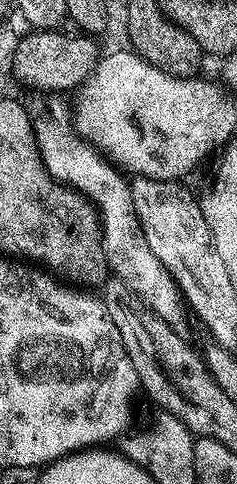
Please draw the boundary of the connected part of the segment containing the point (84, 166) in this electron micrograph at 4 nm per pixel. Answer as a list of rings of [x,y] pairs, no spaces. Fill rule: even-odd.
[[[50,105],[39,117],[35,116],[33,122],[38,154],[42,156],[44,167],[56,181],[81,193],[97,210],[102,222],[102,246],[109,272],[117,280],[128,283],[145,308],[151,309],[169,325],[177,326],[180,309],[176,301],[180,294],[172,275],[164,263],[152,255],[152,247],[148,247],[148,239],[144,239],[140,219],[136,219],[136,207],[132,207],[130,181],[122,178],[116,171],[118,169],[82,136],[72,120],[71,110],[69,113],[62,105]]]

